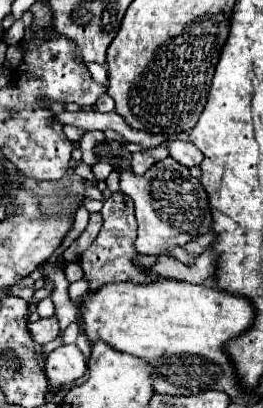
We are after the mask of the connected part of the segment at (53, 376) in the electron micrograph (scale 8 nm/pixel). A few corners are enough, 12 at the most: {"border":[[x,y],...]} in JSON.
{"border":[[74,343],[46,355],[48,391],[80,379],[86,359]]}

